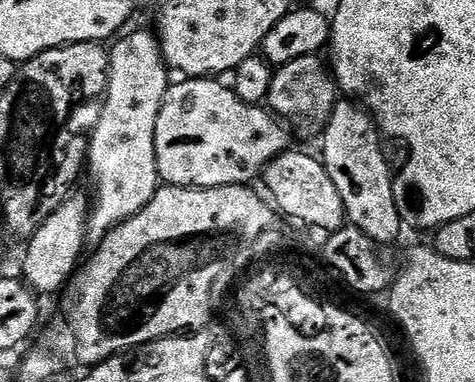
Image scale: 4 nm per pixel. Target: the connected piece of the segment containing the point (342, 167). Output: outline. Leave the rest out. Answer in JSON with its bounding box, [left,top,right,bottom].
[319,98,403,246]

